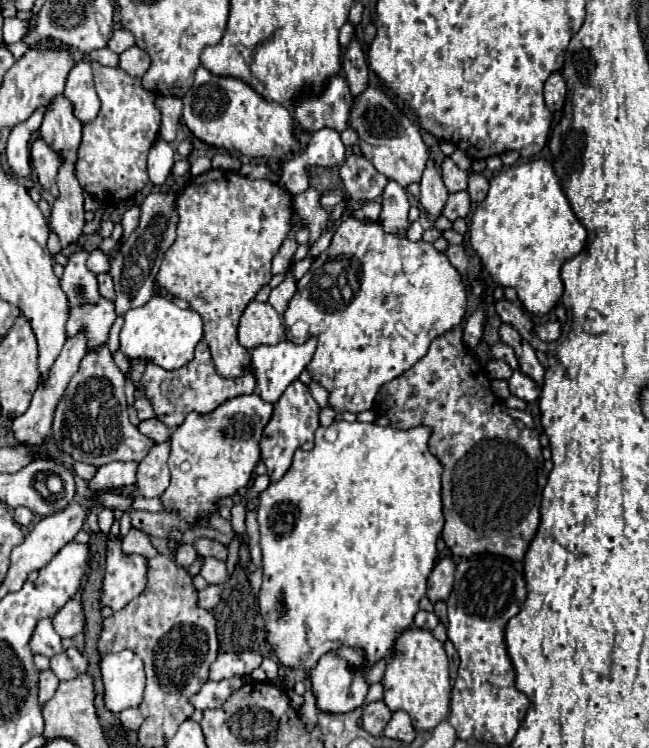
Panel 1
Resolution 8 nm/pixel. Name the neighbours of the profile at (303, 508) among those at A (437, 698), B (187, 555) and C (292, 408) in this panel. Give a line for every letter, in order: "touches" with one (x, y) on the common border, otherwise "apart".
A: touches (395, 644)
B: apart
C: touches (294, 453)

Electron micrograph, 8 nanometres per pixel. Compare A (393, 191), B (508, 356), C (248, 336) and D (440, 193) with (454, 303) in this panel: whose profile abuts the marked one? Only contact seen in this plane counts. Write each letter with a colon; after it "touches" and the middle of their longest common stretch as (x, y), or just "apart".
A: touches (389, 232)
B: apart
C: touches (283, 327)
D: apart

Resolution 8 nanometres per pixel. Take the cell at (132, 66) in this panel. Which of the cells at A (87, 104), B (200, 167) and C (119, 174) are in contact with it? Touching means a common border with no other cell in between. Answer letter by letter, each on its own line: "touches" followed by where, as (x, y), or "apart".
A: apart
B: apart
C: touches (128, 73)

